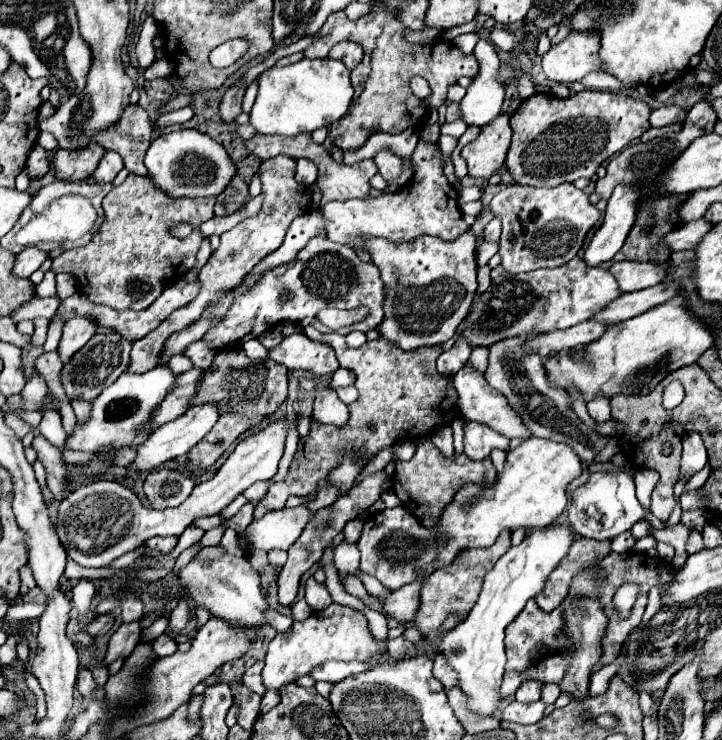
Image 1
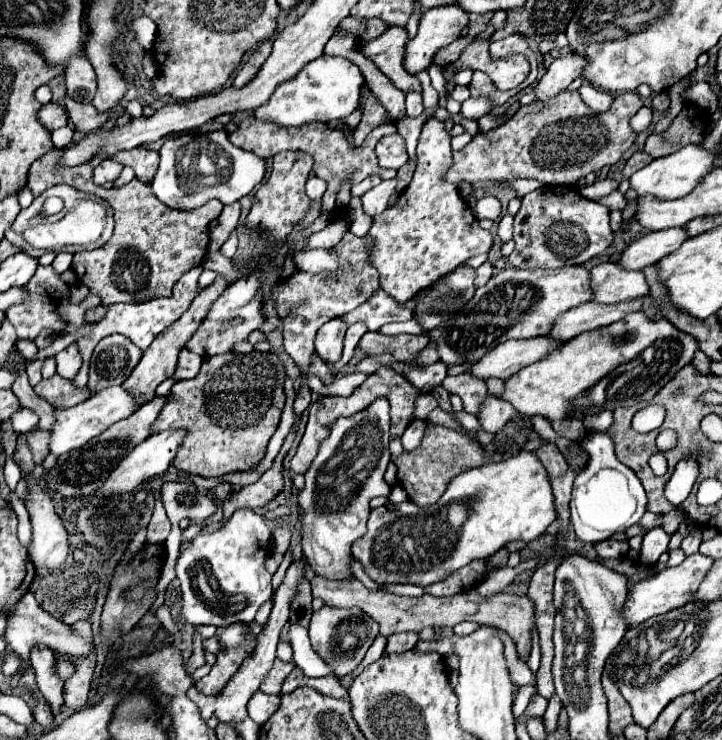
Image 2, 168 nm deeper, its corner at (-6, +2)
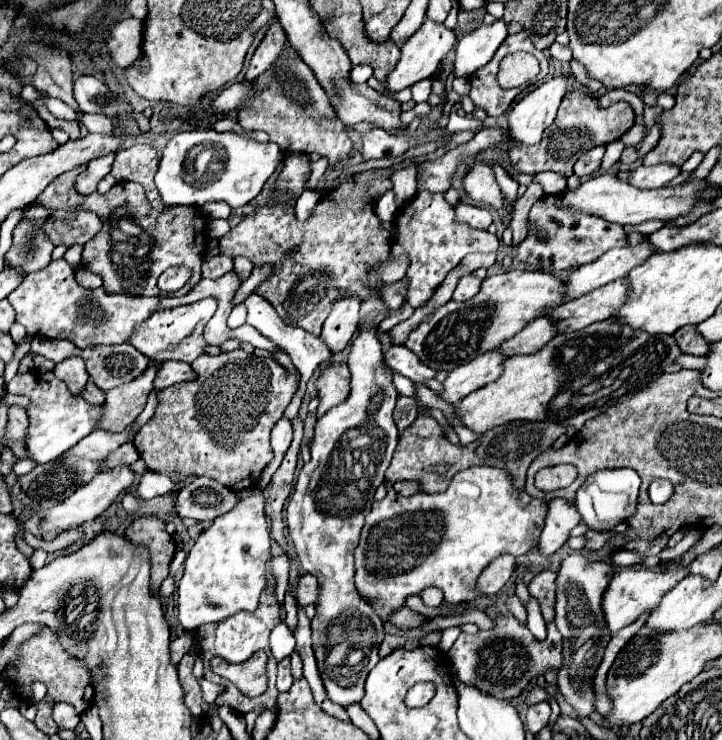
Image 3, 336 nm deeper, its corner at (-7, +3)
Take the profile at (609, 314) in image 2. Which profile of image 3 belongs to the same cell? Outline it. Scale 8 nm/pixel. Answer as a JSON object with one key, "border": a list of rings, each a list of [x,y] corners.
{"border":[[[545,315],[545,317],[531,321],[531,325],[527,325],[527,329],[523,329],[515,337],[511,337],[511,341],[505,341],[501,345],[501,349],[503,349],[503,353],[507,353],[507,357],[529,355],[529,353],[543,349],[559,333],[561,333],[561,329],[555,325],[555,321],[549,315]]]}

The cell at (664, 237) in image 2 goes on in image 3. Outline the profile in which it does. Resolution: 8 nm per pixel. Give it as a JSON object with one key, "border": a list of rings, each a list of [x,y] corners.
{"border":[[[645,239],[637,245],[609,249],[597,261],[583,265],[569,275],[569,279],[565,281],[567,299],[577,299],[577,297],[589,293],[591,289],[597,289],[609,281],[627,277],[631,269],[643,265],[653,255],[653,249],[655,247],[649,239]]]}

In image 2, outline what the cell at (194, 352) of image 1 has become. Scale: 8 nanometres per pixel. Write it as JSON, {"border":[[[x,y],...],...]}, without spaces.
{"border":[[[182,350],[178,354],[178,366],[176,366],[176,372],[174,372],[174,378],[176,380],[188,380],[188,378],[194,378],[198,372],[200,372],[200,366],[202,366],[202,358],[190,350]]]}

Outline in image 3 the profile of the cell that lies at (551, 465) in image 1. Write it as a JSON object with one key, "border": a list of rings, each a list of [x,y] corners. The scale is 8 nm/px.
{"border":[[[481,465],[481,467],[469,467],[465,471],[459,471],[445,493],[433,493],[433,495],[427,495],[427,493],[417,493],[417,495],[411,495],[411,497],[399,497],[393,493],[391,489],[391,483],[385,481],[385,487],[387,487],[387,495],[383,501],[377,501],[373,503],[371,507],[371,513],[367,515],[365,519],[365,527],[361,531],[361,541],[359,541],[359,547],[355,551],[355,569],[357,569],[357,591],[369,599],[375,599],[379,603],[373,603],[373,609],[377,609],[379,617],[387,619],[389,613],[393,613],[395,609],[399,609],[403,603],[405,603],[405,597],[409,595],[419,595],[425,587],[439,587],[443,589],[445,593],[445,601],[451,601],[451,603],[459,603],[459,601],[473,601],[475,597],[479,597],[477,589],[475,589],[475,581],[477,577],[481,575],[481,571],[501,553],[511,553],[511,555],[525,555],[529,549],[533,549],[533,539],[535,539],[535,545],[539,541],[539,535],[543,531],[543,521],[545,521],[545,513],[547,513],[547,503],[541,501],[541,499],[535,499],[531,497],[529,493],[525,491],[519,491],[515,489],[515,483],[513,483],[513,477],[507,469],[499,469],[499,467],[487,467],[487,465]]]}

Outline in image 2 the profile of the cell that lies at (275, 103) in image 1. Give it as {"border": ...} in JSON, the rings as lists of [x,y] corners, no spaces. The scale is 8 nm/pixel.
{"border":[[[320,56],[306,64],[294,80],[278,86],[268,104],[254,110],[260,120],[272,120],[280,126],[302,126],[306,122],[344,120],[358,108],[364,76],[356,64],[338,56]]]}

